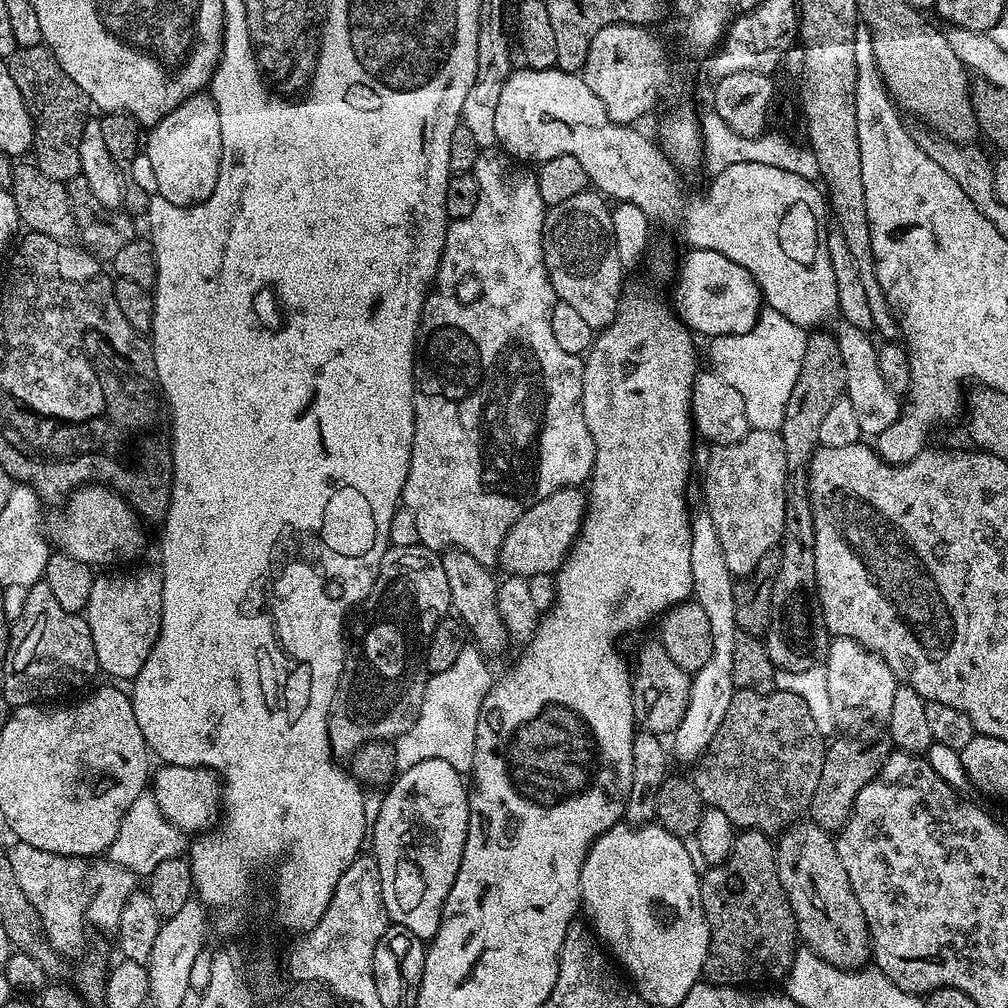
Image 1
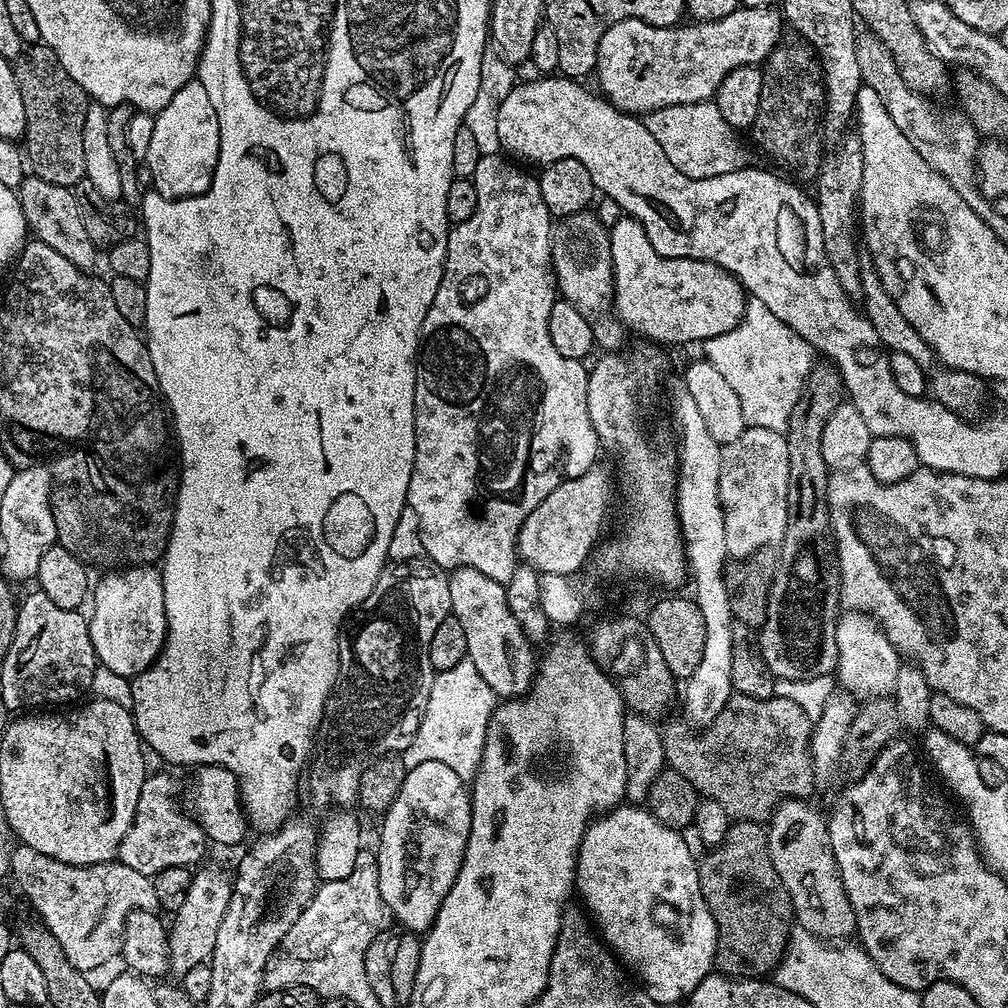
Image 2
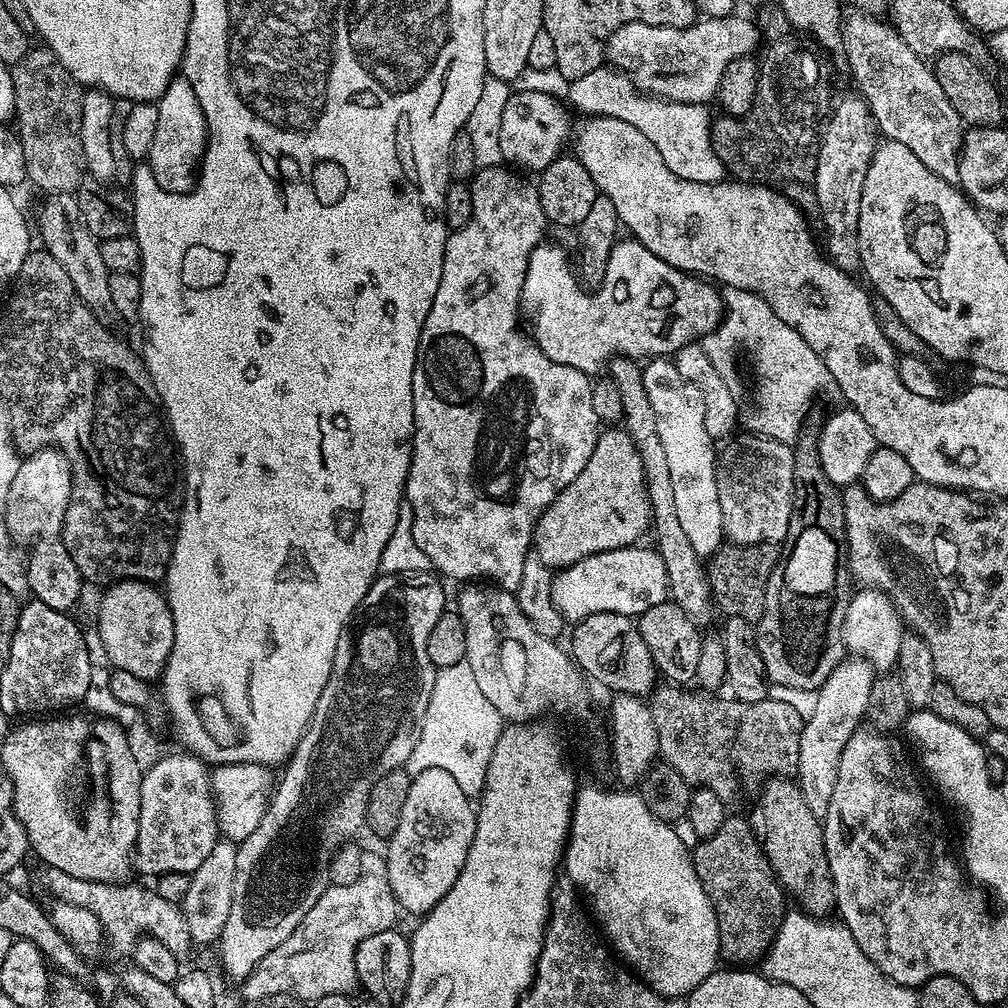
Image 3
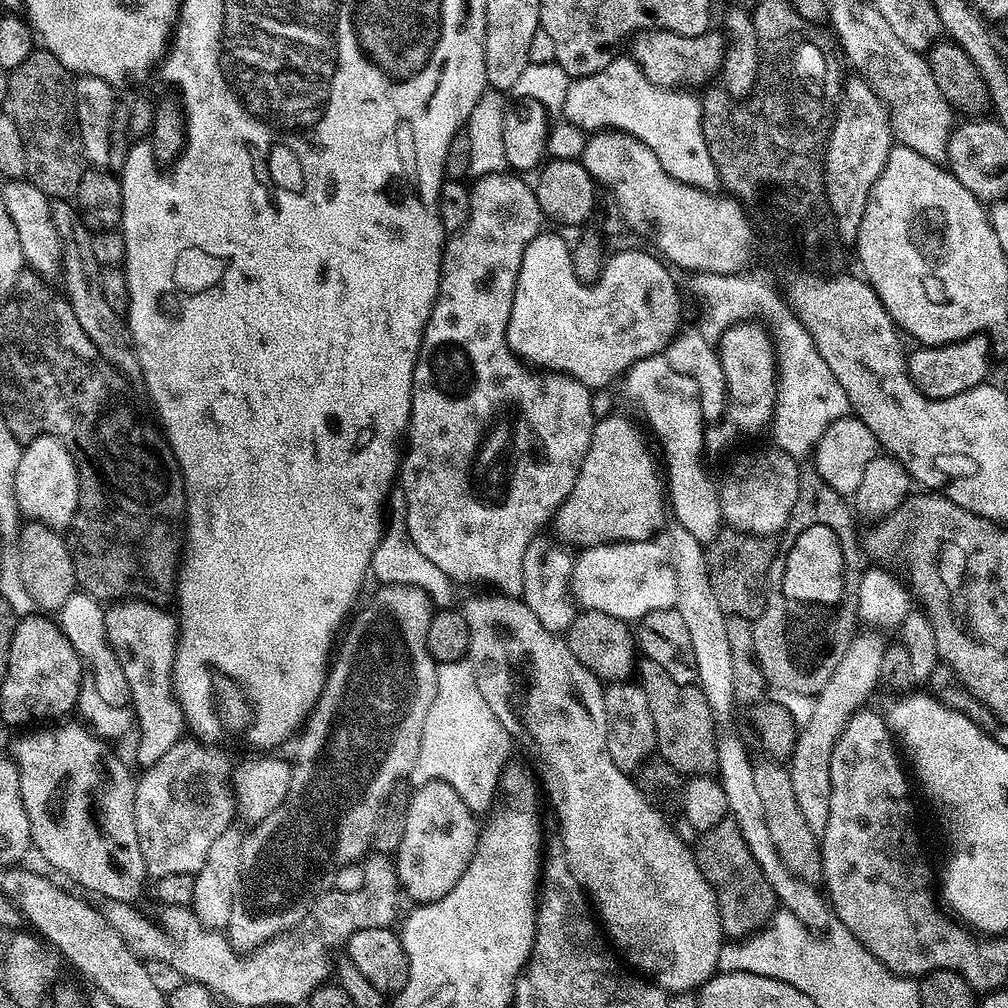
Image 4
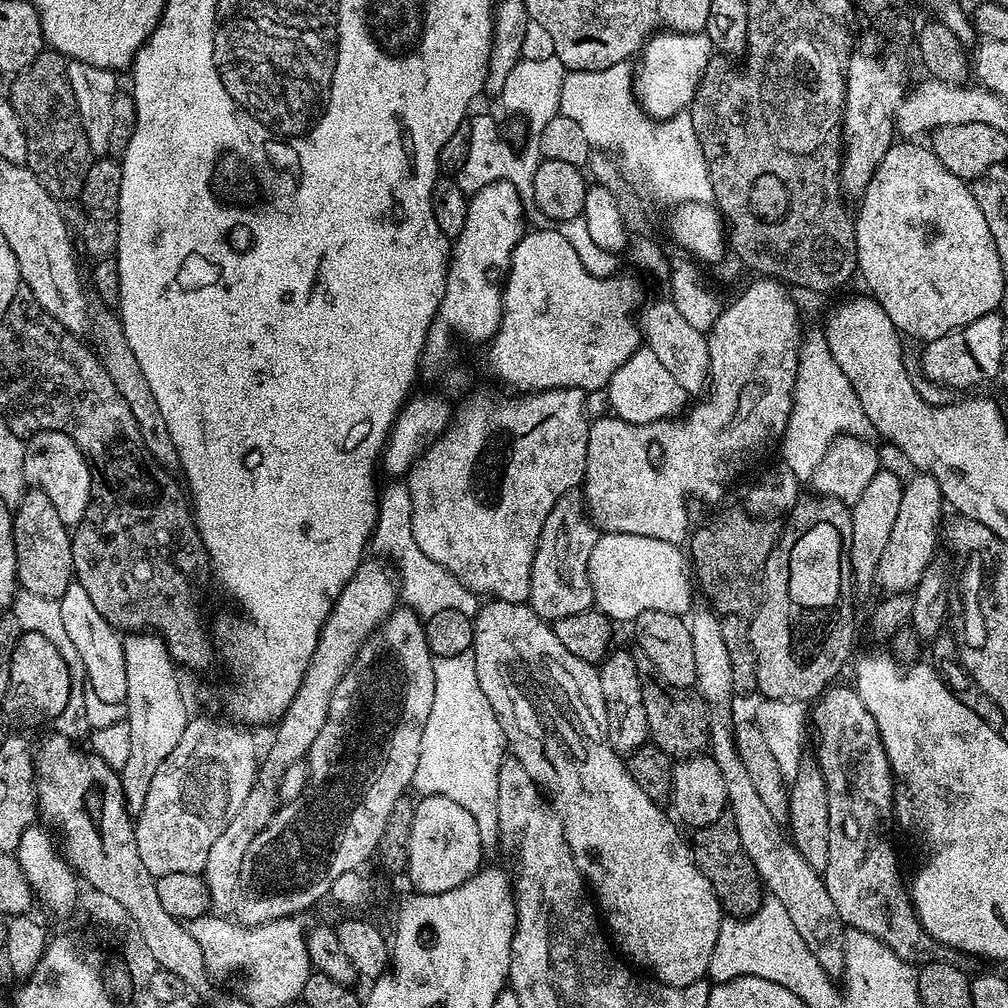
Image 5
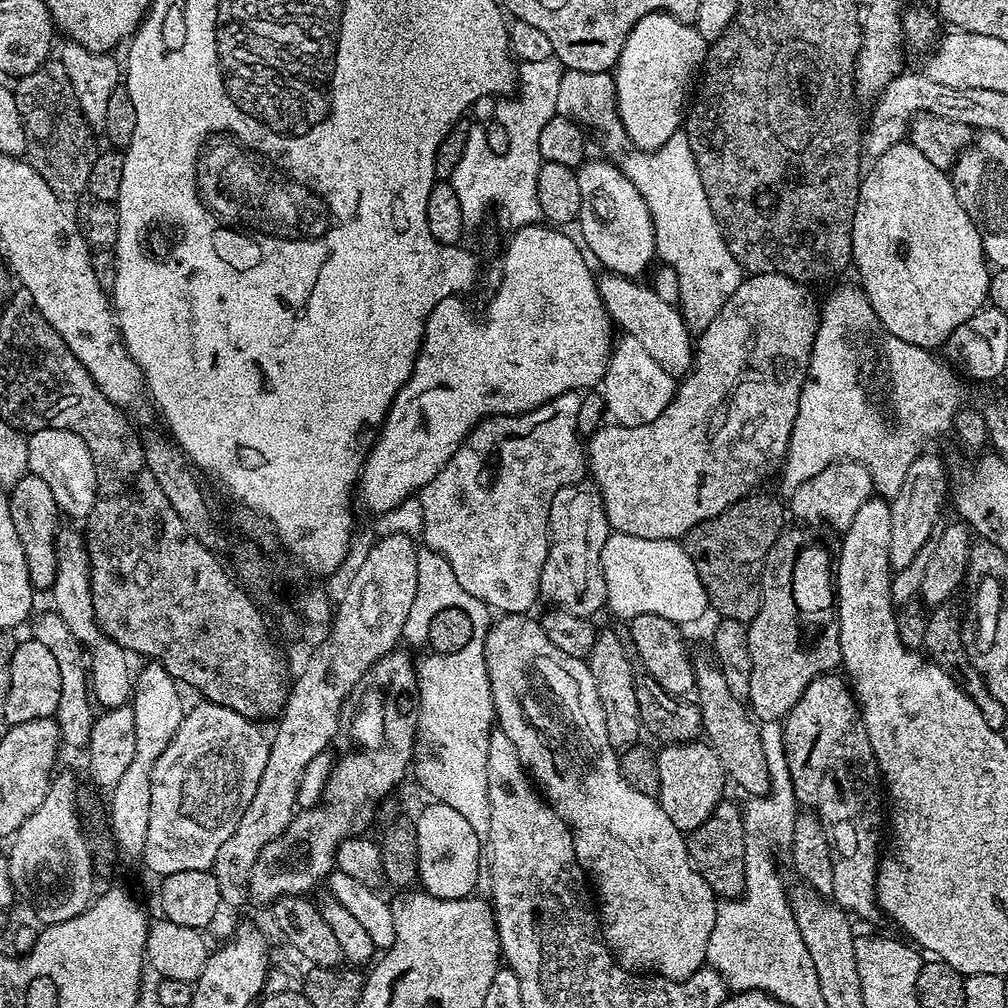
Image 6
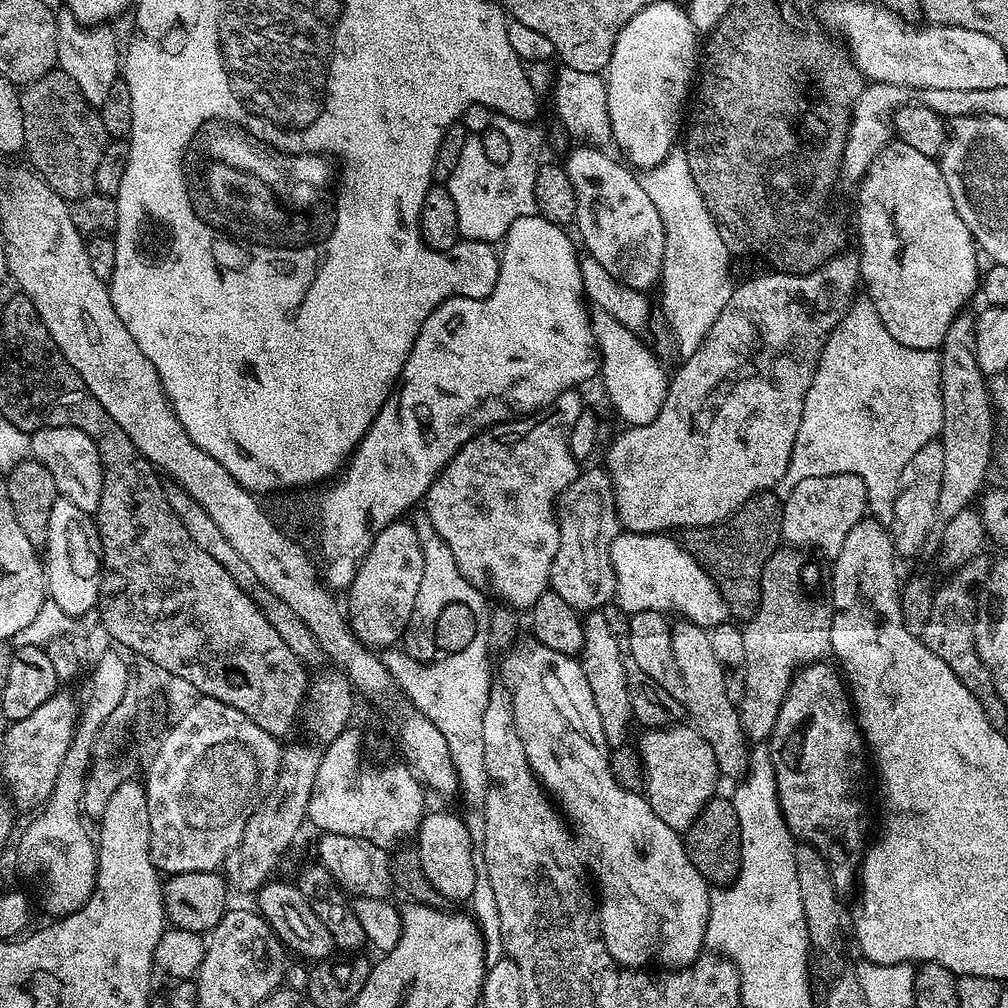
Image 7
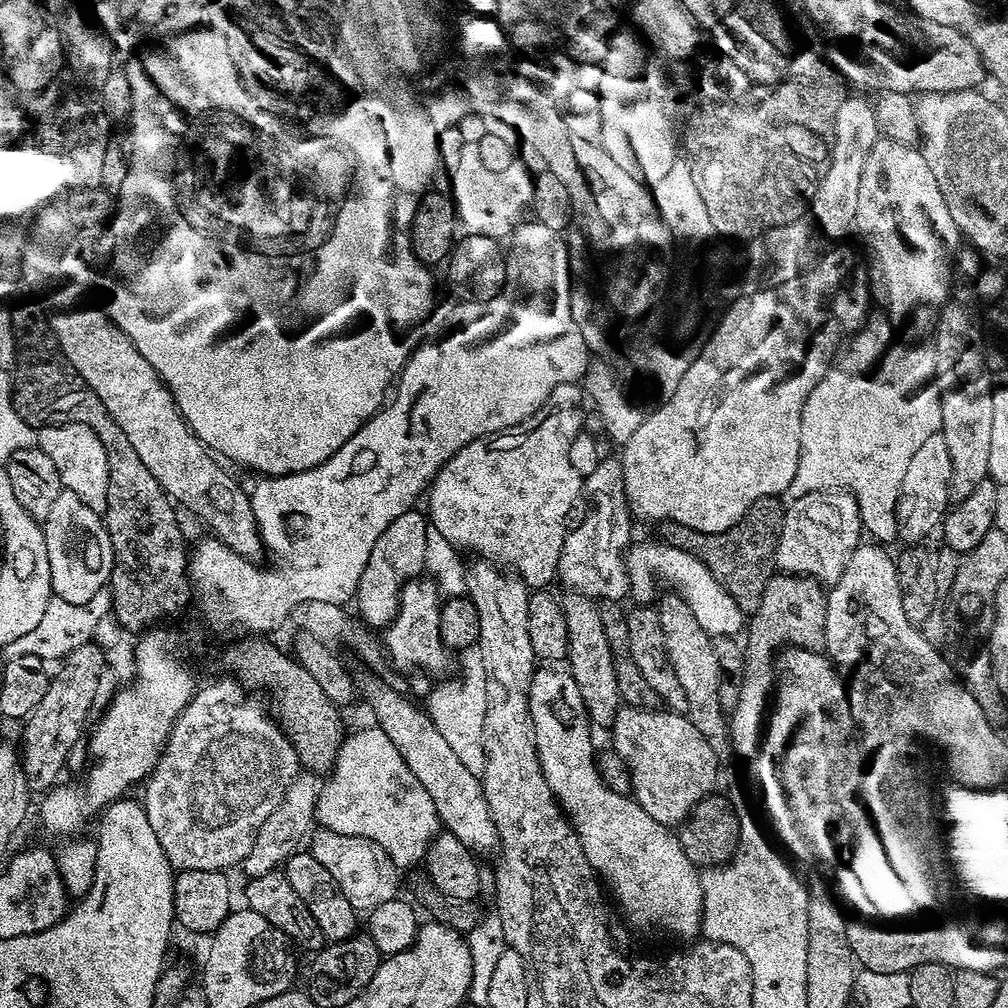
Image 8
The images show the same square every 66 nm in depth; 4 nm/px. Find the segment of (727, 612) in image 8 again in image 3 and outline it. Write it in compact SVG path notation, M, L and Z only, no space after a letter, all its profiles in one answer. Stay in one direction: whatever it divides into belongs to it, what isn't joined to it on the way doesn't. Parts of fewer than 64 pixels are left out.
M640 547L602 551L559 569L551 582L551 602L565 621L575 624L596 613L618 613L636 618L651 606L665 603L668 579L664 563L655 549Z

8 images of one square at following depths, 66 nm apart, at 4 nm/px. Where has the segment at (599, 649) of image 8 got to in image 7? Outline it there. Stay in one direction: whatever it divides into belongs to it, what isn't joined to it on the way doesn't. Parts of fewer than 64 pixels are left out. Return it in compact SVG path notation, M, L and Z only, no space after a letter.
M593 610L583 617L584 624L584 641L582 642L582 648L579 654L579 662L582 666L582 674L586 676L586 683L590 686L590 694L594 696L594 706L598 708L598 718L602 718L602 734L606 734L606 742L608 743L609 749L623 748L625 747L626 741L624 740L628 736L628 727L633 727L634 717L632 715L632 707L630 706L630 694L628 693L628 683L626 682L626 670L624 669L624 653L620 650L620 639L616 637L616 632L610 630L610 622L606 622L603 611Z

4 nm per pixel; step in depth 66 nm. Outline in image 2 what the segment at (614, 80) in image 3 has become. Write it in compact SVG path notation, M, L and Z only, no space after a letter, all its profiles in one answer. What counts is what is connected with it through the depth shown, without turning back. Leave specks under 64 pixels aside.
M705 102L702 104L665 104L664 107L647 113L646 123L650 134L658 141L658 146L662 146L662 151L666 153L666 158L674 162L682 174L690 178L714 178L718 174L730 174L739 168L749 167L748 152L744 149L744 144L739 140L737 129L731 128L722 118L722 110L718 110L715 102Z

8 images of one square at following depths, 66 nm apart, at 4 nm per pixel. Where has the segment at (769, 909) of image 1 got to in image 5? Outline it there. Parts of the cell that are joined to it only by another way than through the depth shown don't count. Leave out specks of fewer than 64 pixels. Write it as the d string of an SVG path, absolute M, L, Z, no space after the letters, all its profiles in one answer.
M722 815L718 822L697 828L691 835L692 861L710 882L714 894L720 899L721 909L732 918L752 916L757 912L761 900L765 899L766 889L754 870L754 862L750 862L746 850L742 850L742 838L738 838L738 826L732 815Z

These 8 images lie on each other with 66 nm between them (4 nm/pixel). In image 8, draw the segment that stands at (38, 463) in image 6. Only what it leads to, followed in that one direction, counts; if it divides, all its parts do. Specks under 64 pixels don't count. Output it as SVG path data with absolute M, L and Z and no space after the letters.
M50 424L38 432L38 446L46 454L50 454L50 462L54 462L54 470L58 470L58 478L65 489L78 494L78 498L90 506L91 510L103 514L106 510L106 490L108 489L108 449L104 441L96 437L90 426L81 424Z

